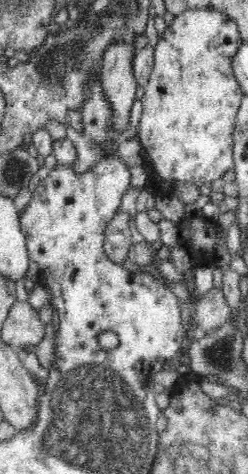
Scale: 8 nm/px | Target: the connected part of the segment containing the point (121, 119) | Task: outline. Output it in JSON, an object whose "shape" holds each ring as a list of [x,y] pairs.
{"shape":[[[112,41],[105,46],[100,67],[103,92],[112,105],[114,123],[121,133],[128,126],[138,85],[132,68],[134,56],[134,45],[126,41]]]}

